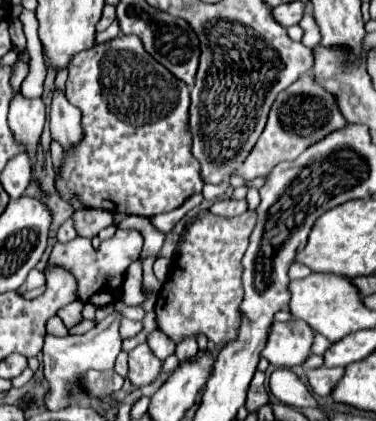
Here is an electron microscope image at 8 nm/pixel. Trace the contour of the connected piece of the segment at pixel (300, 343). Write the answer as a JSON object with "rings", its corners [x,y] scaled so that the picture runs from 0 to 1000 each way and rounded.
{"rings":[[[806,760],[726,765],[694,846],[731,874],[801,869],[827,841],[827,812],[832,784]]]}

